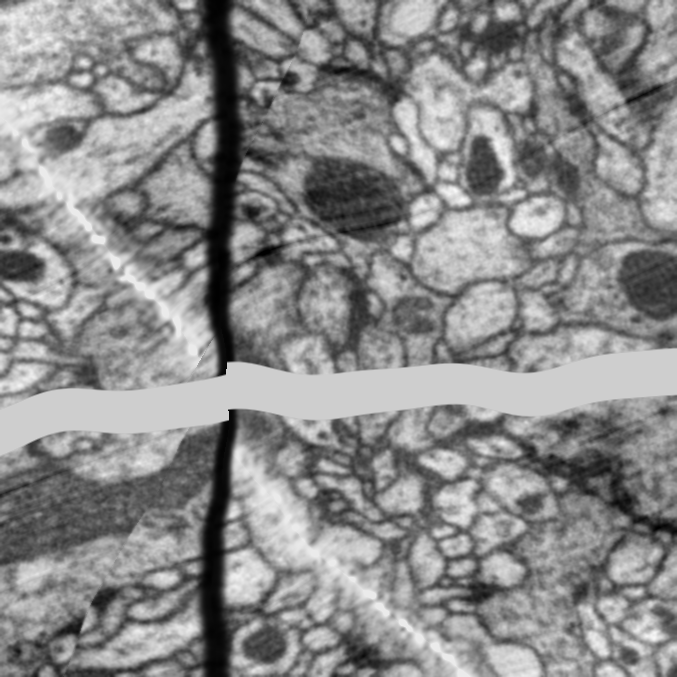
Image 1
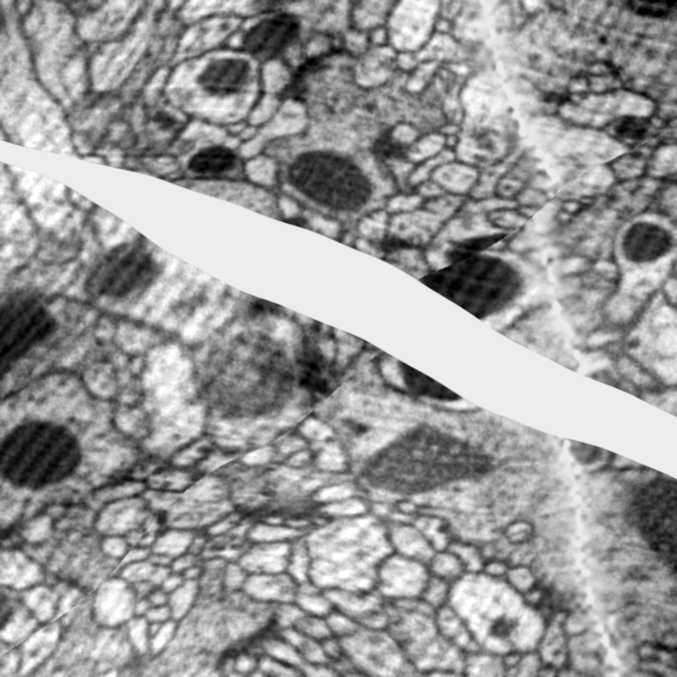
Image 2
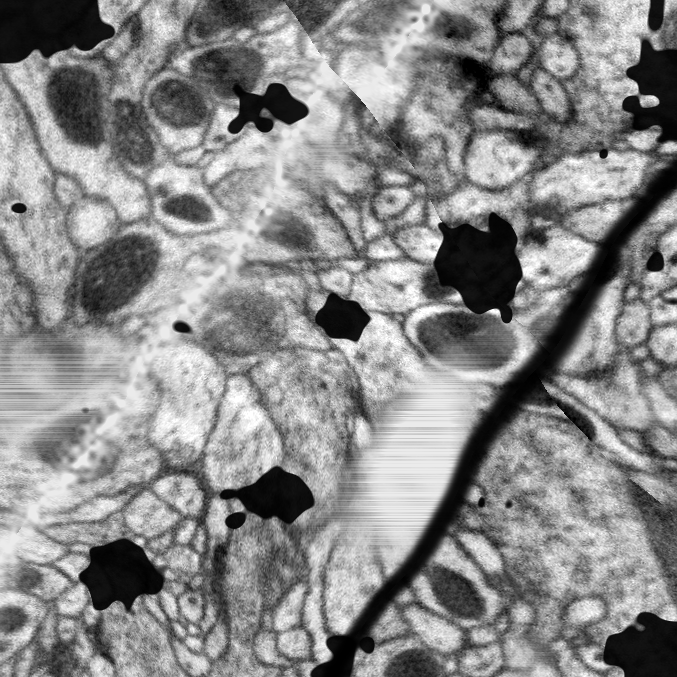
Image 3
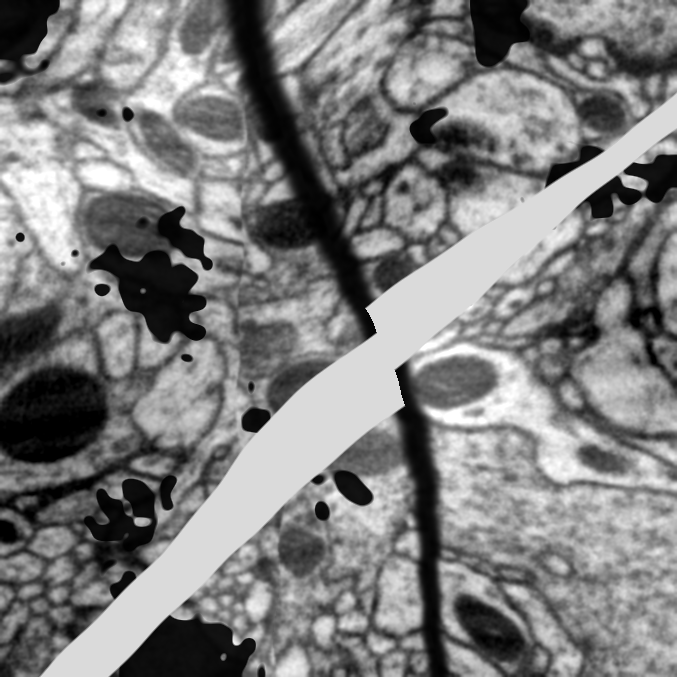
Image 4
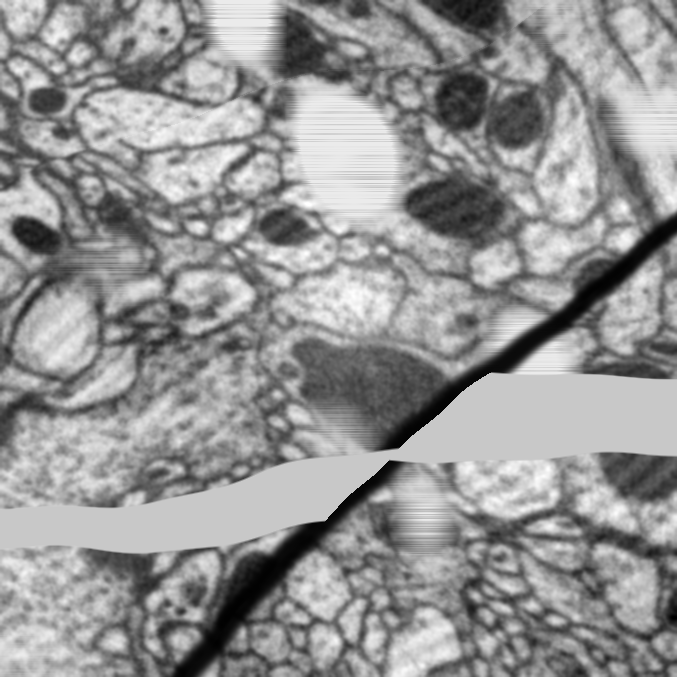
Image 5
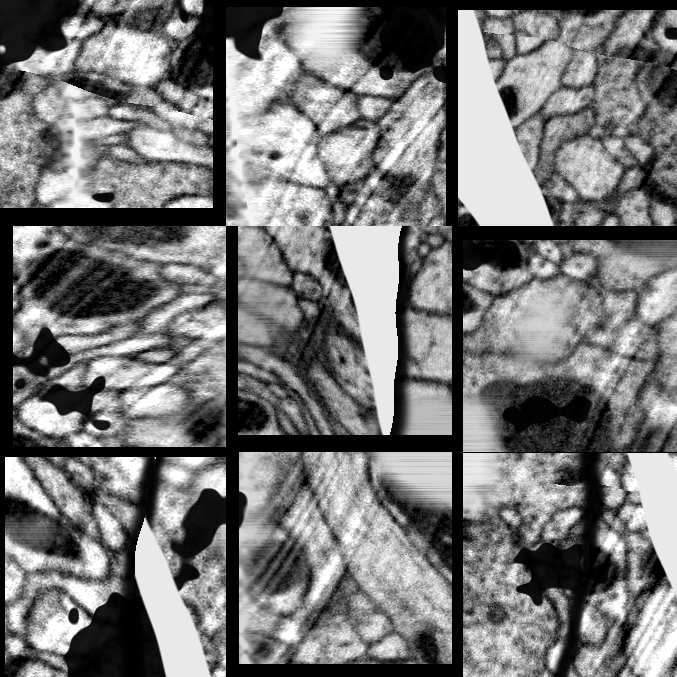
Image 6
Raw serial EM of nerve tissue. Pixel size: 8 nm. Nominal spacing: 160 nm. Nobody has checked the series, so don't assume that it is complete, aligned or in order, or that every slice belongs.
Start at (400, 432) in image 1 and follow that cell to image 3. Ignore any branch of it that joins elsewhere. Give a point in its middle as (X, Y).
(262, 309)

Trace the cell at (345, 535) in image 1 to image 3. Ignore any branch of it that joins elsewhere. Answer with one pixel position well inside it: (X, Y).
(288, 612)

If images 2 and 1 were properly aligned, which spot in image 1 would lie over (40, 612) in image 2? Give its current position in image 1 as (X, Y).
(619, 608)

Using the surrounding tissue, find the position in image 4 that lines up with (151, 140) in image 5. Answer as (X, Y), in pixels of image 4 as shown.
(520, 157)

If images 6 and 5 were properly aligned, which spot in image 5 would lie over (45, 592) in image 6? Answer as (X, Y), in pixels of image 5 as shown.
(53, 310)

